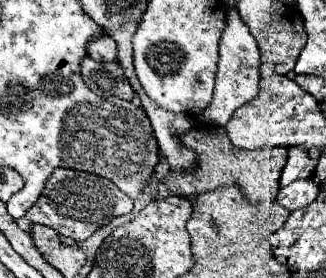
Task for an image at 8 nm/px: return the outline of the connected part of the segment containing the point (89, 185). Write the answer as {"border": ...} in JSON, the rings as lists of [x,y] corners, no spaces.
{"border":[[[60,167],[46,179],[46,187],[40,193],[36,205],[26,211],[26,219],[52,227],[60,235],[70,237],[74,241],[82,241],[88,239],[96,229],[108,225],[114,217],[128,215],[132,207],[132,199],[126,197],[112,181],[92,173]]]}

